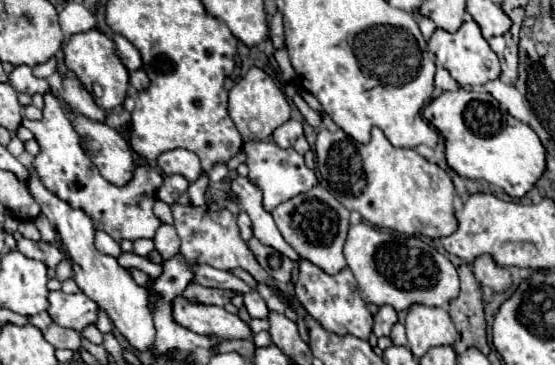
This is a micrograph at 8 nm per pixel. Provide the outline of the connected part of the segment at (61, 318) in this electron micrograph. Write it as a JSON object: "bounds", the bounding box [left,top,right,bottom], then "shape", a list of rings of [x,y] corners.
{"bounds":[47,290,97,332],"shape":[[[59,290],[49,292],[47,314],[55,324],[81,332],[85,326],[97,322],[97,304],[83,292],[63,294]]]}

